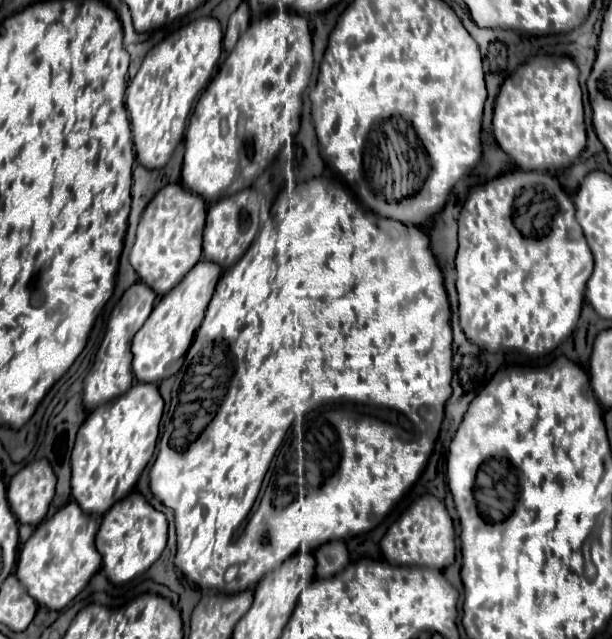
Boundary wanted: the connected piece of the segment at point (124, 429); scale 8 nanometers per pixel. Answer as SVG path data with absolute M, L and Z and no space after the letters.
M135 383L119 399L91 411L77 433L71 453L73 501L85 515L103 517L119 499L125 499L137 485L151 461L159 437L163 399L153 383Z

